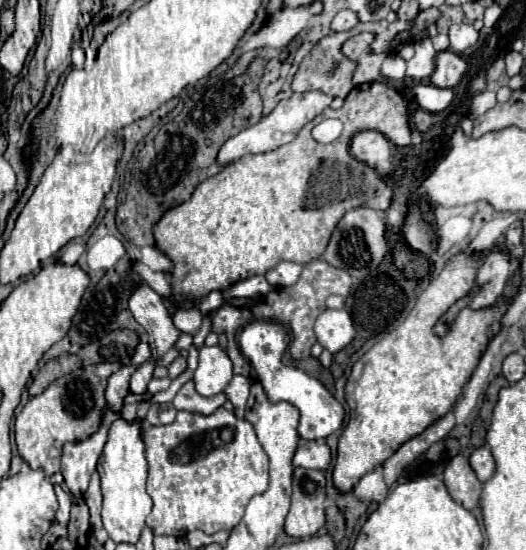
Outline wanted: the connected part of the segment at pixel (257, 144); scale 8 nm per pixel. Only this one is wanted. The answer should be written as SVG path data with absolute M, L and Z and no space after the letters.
M309 91L309 93L293 93L289 99L283 99L267 117L263 117L257 125L241 131L239 135L231 137L219 151L219 157L217 157L217 163L223 167L243 155L249 155L249 153L267 153L267 151L273 151L289 141L293 141L297 137L297 133L303 129L305 123L313 121L325 107L331 105L331 97L321 93L321 91Z

